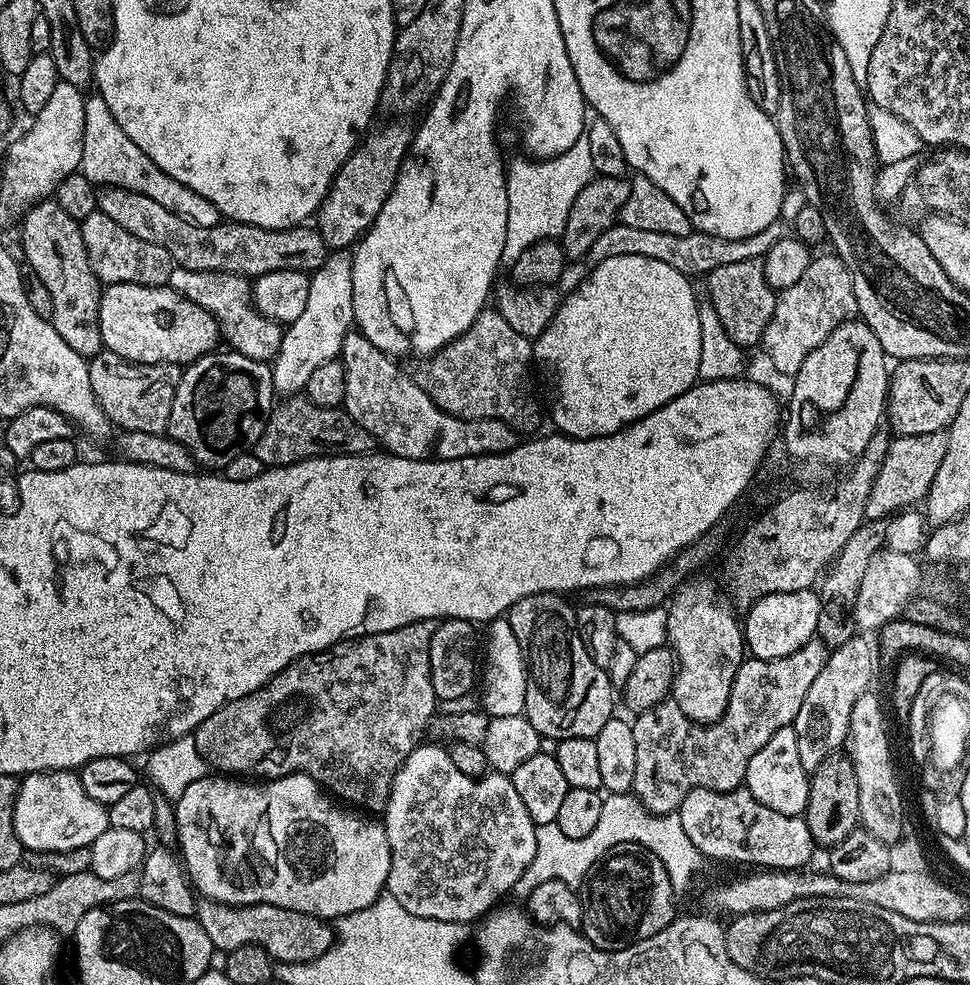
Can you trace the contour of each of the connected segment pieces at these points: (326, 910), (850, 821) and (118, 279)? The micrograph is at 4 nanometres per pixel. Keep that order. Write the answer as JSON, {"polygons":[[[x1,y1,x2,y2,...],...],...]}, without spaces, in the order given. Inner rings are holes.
{"polygons":[[[294,772,290,776,277,776,267,782,245,782,243,779,229,778,224,774,207,774,186,786,185,792,174,802,174,811,176,814,176,840,178,845,180,844,181,853,179,852,179,855,182,857,182,867,193,889,204,900,212,900,215,904,269,904,270,906,282,906,286,910,298,910,302,914,311,916,339,918,370,906,382,895,388,883,392,851,390,842,384,833,383,823,376,821,375,824,372,821,375,819,365,818,363,815,341,806,315,780,311,780,303,772]],[[847,751,832,752,826,758,822,758,822,766,812,772,808,777,808,801,803,814,806,826,810,826,810,834,817,845,831,846,842,842,852,832,857,831,860,823,860,811,858,810,858,777,854,775,854,766,850,762]],[[98,210,79,221,79,226,89,265,94,275,100,279,101,285,141,284,155,288,167,285,174,265,170,254,162,250,162,246,154,246,154,242,142,242,142,238,122,230,118,222,106,218,106,214]]]}

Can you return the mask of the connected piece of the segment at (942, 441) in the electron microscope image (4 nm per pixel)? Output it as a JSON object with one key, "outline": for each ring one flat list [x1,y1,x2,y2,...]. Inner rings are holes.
{"outline":[[947,431,934,434,897,435,888,445,886,458,880,464,878,478,872,483,872,493,866,502,865,521,885,520,898,512,919,505,927,497,942,457,946,455]]}

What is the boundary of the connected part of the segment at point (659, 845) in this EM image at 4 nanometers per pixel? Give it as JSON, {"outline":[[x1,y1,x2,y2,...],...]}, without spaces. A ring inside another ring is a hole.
{"outline":[[614,792,604,796,601,817,592,829,596,842,588,842,586,846,594,848,596,852,607,853,614,845,624,843,638,843,644,849,650,850,664,865,670,878,671,886,675,893,686,891,692,884,696,874,706,865,705,859,694,842,687,837,686,830,682,827,680,814,651,813,631,793]]}

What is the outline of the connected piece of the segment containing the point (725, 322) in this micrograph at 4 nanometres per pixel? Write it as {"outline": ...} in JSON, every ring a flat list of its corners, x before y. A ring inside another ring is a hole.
{"outline":[[763,259,718,266,718,270,708,273,706,283,707,299,711,300,714,310,718,310,718,318,722,326,726,326,726,334,739,348,751,350,755,344,757,347,763,341,770,320,774,318,778,295,776,289,770,286,770,282,766,282]]}

